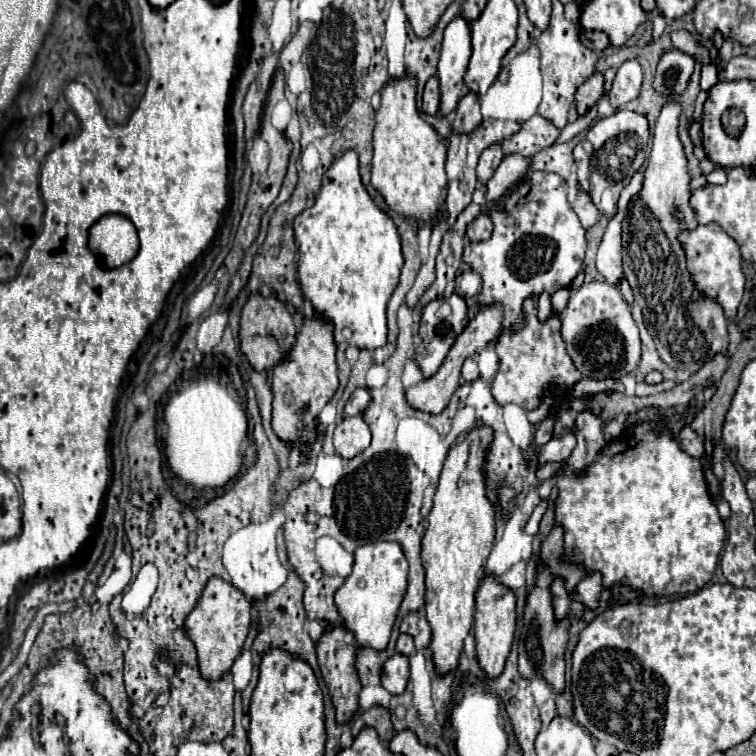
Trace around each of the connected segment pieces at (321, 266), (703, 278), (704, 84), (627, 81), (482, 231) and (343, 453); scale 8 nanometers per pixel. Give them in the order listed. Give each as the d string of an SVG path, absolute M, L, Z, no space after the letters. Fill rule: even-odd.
M346 151L322 177L316 203L294 221L298 241L298 279L314 311L334 327L336 345L376 349L386 345L386 303L404 265L394 221L376 207L358 173L358 155Z
M716 223L698 225L694 231L682 233L680 241L684 243L684 249L686 249L688 271L696 283L694 299L698 299L698 295L704 293L722 305L726 317L734 317L736 309L742 301L742 295L744 295L742 255L740 255L736 241L724 229L720 229L720 225L716 225Z
M704 65L702 67L702 77L700 77L700 89L708 91L718 83L718 69L714 65Z
M636 59L624 61L616 71L612 89L608 93L610 105L614 109L624 107L628 101L638 99L640 89L642 89L642 67L640 67L640 63Z
M486 213L478 215L466 229L466 237L470 241L484 241L490 235L492 235L492 221L490 221L490 217Z
M344 417L334 431L336 453L344 459L354 459L370 445L370 429L362 417Z

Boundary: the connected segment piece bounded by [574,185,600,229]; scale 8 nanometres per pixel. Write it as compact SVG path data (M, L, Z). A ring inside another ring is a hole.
M576 185L576 201L574 201L574 211L578 213L580 221L582 221L582 227L584 229L590 229L596 221L598 221L598 209L596 205L592 203L592 197L580 189L580 185Z

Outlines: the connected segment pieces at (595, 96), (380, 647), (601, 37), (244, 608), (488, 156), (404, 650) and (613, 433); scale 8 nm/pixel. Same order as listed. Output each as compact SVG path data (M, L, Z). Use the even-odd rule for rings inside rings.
M594 73L588 81L584 81L576 91L576 107L578 115L586 115L590 107L594 107L604 95L604 77L602 73Z
M376 541L356 549L354 569L344 585L336 591L336 607L344 621L344 629L352 631L358 649L384 651L408 587L408 561L398 543ZM360 581L364 585L360 587Z
M584 31L584 33L580 35L580 39L582 39L582 43L584 43L586 47L590 47L590 49L594 49L594 51L604 51L604 49L610 45L608 35L602 33L602 31Z
M212 577L198 605L188 615L184 629L186 637L198 651L200 675L208 681L218 681L224 673L230 671L234 659L242 653L244 641L250 631L250 603L232 583L226 583L220 577Z
M500 143L490 145L490 147L482 153L480 163L478 163L478 167L476 167L476 173L478 173L478 181L480 181L480 183L486 183L486 181L494 175L496 167L498 167L500 161L502 161L502 155L504 155L504 153L502 153Z
M402 633L402 635L398 637L398 643L396 643L396 651L398 651L398 653L402 653L402 655L414 655L414 653L416 653L416 647L414 647L414 639Z
M626 415L616 417L616 419L612 419L610 423L606 423L606 425L604 425L604 439L606 439L606 441L616 439L616 437L620 437L620 435L622 435L622 431L624 431L624 429L626 429Z

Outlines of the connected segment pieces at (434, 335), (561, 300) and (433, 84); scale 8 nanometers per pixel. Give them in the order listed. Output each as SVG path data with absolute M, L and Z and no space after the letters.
M452 293L450 297L438 297L424 307L424 313L420 319L420 329L418 329L420 347L416 349L416 361L418 361L424 377L430 377L438 371L438 367L442 365L444 357L448 355L450 347L454 345L456 337L466 329L466 325L468 325L468 305L466 305L466 299L456 293Z
M566 285L564 289L558 289L558 291L552 295L552 307L554 307L554 313L560 313L560 311L566 307L570 295L572 295L572 289L570 289L568 285Z
M430 77L426 81L424 87L424 97L422 97L422 111L426 115L436 115L440 107L440 87L438 87L438 79Z

